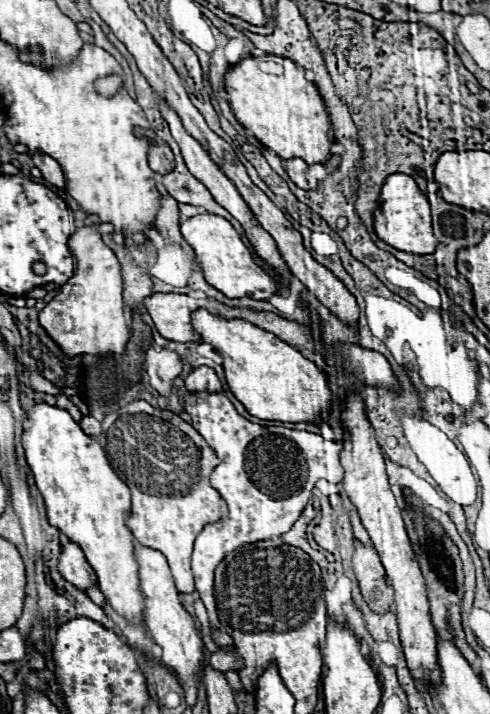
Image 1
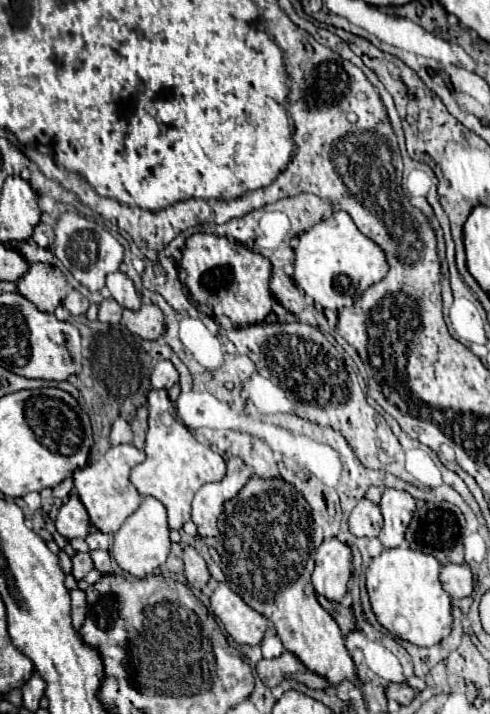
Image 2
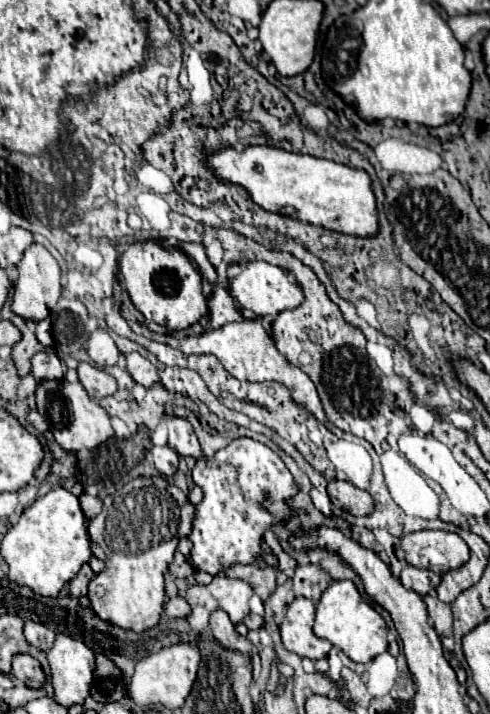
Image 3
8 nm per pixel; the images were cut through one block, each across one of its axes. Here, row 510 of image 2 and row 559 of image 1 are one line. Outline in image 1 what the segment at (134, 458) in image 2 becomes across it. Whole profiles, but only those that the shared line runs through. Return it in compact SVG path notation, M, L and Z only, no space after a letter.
M38 402L26 412L26 420L28 420L28 426L24 428L24 434L22 434L22 446L26 450L26 462L34 474L36 486L44 498L48 522L56 526L60 532L64 532L72 542L76 542L84 550L86 560L90 562L90 566L94 568L98 576L98 586L102 594L106 596L106 600L112 604L112 608L118 614L144 626L142 622L144 596L138 588L138 564L132 554L134 536L126 528L126 518L130 516L130 510L132 510L130 488L112 470L102 446L92 436L84 434L80 424L74 422L66 410L50 406L46 402Z

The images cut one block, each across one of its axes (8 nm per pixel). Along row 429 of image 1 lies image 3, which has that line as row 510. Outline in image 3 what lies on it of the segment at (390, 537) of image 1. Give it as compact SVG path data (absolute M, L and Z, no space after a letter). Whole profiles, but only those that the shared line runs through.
M346 480L328 482L328 496L336 508L342 508L356 516L368 516L374 510L372 496Z

